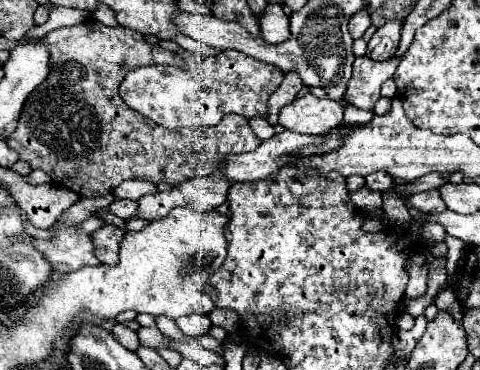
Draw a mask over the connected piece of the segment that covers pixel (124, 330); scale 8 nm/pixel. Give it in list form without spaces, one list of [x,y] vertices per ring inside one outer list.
[[[115,324],[113,326],[113,334],[115,334],[115,338],[127,348],[127,350],[137,350],[139,348],[139,340],[137,340],[137,334],[131,330],[131,328],[127,328],[125,324]]]

